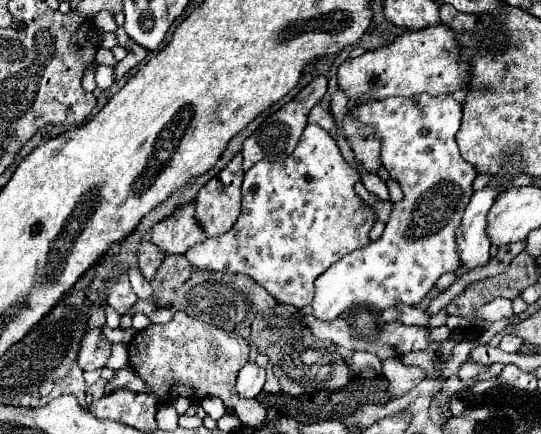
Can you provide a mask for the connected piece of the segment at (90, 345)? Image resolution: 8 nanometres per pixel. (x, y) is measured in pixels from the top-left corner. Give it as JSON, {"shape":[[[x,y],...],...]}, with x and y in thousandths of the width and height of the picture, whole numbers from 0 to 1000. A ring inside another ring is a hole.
{"shape":[[[189,753],[163,758],[152,776],[152,804],[144,813],[144,841],[152,855],[177,855],[196,841],[207,813],[207,790],[189,776]]]}

